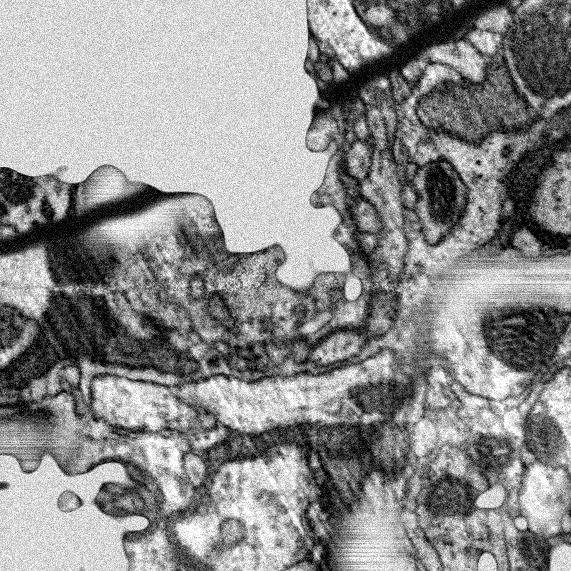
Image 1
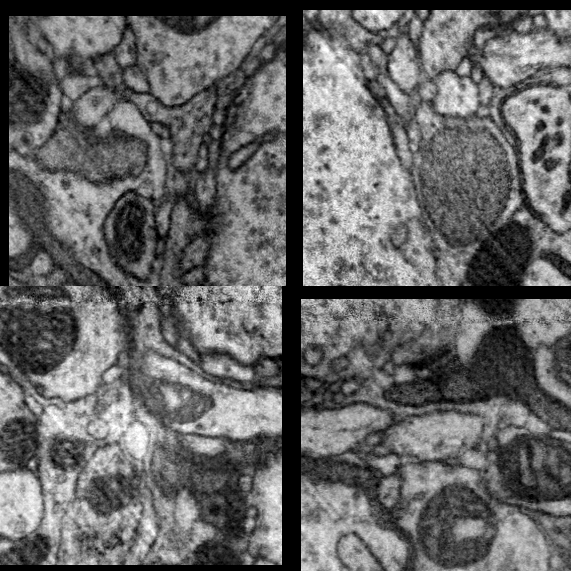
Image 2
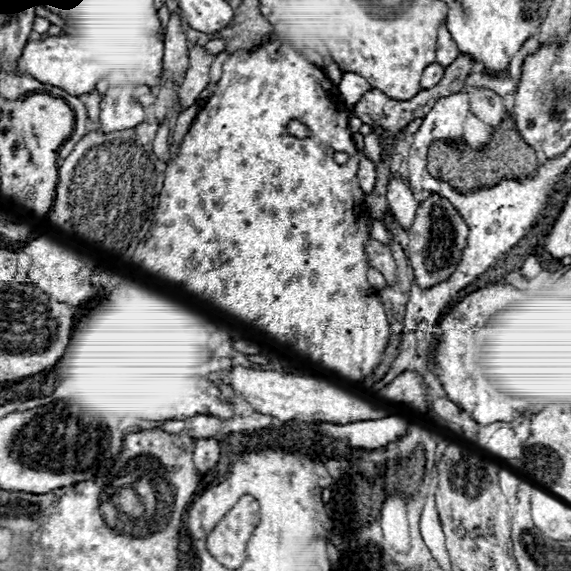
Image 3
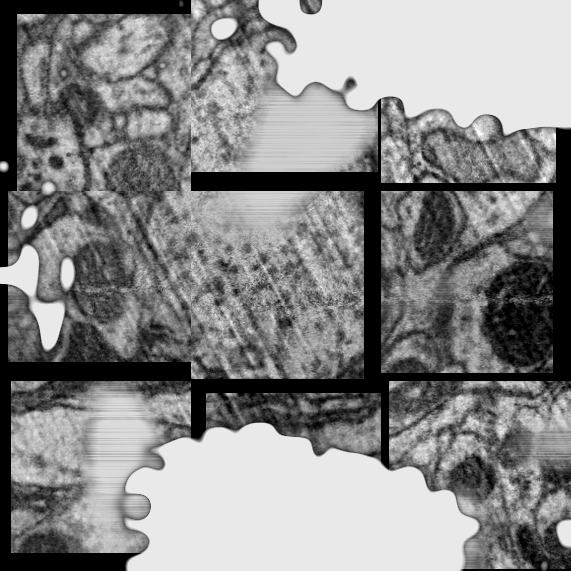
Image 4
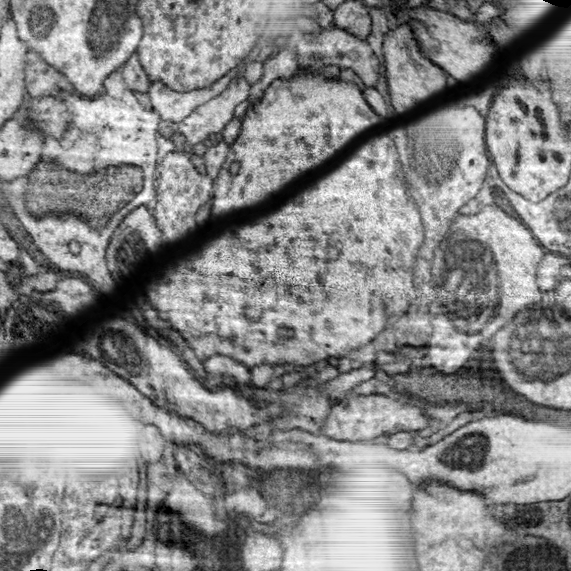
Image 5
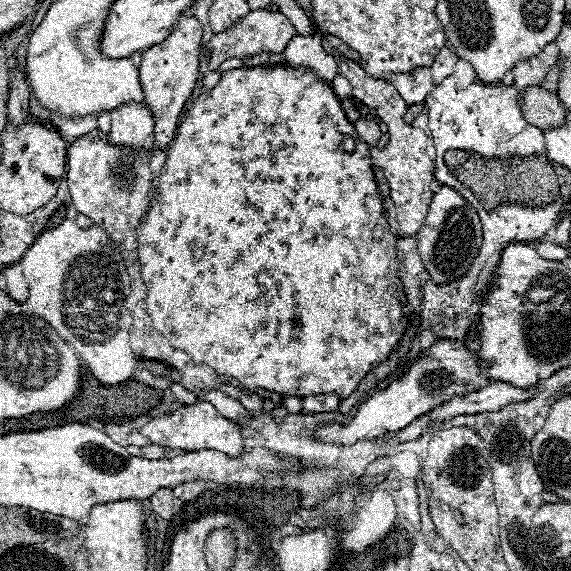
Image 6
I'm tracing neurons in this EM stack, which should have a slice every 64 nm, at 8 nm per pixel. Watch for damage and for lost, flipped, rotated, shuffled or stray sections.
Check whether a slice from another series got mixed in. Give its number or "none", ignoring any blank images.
none

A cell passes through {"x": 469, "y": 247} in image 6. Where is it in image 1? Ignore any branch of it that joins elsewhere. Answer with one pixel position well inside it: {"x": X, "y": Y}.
{"x": 440, "y": 196}

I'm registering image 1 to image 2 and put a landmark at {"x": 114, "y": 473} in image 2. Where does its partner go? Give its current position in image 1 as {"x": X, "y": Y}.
{"x": 448, "y": 470}

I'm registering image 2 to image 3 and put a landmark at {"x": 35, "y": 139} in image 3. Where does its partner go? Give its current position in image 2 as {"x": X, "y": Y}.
{"x": 540, "y": 127}

